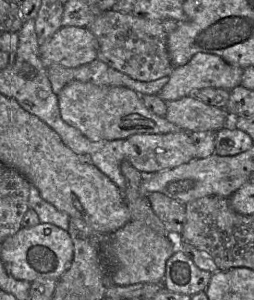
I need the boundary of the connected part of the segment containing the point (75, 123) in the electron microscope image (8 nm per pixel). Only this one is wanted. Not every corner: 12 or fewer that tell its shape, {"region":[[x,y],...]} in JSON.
{"region":[[72,81],[62,119],[91,141],[181,130],[124,86]]}

